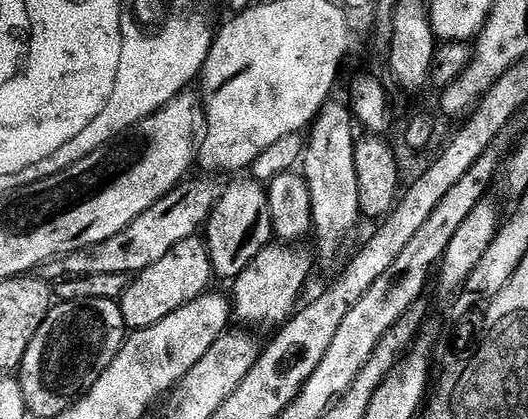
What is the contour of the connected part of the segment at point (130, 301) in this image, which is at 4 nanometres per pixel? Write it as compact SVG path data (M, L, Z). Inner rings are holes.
M191 240L178 247L174 253L152 264L133 279L120 298L120 309L127 327L141 332L160 324L190 302L202 297L211 289L210 277L216 271L210 262L210 251L201 241Z

